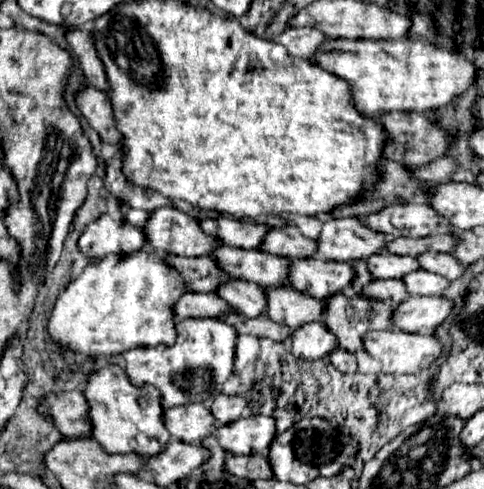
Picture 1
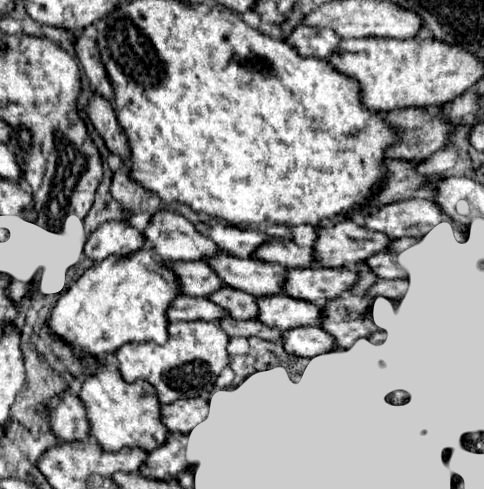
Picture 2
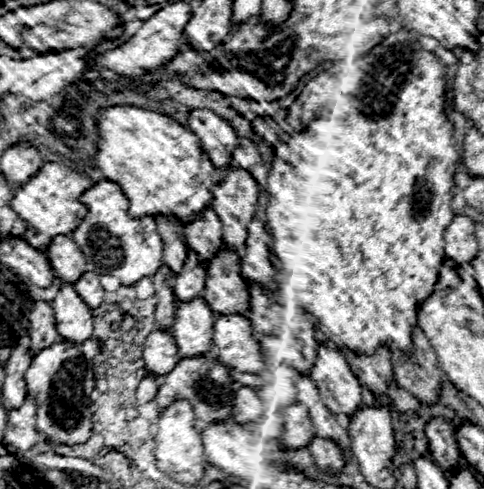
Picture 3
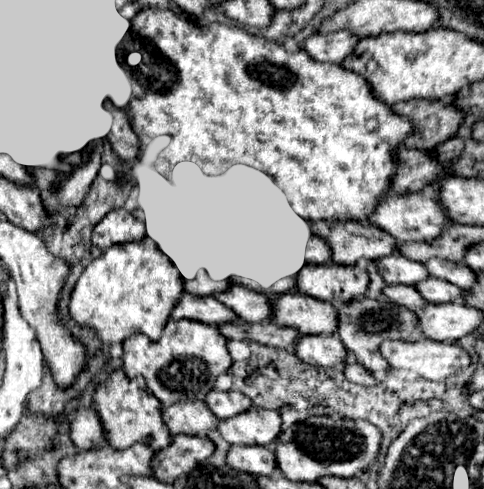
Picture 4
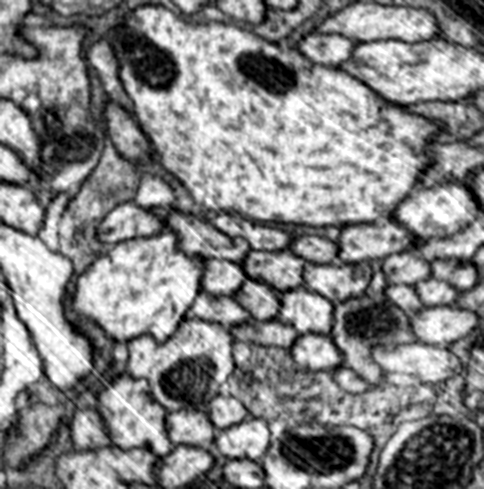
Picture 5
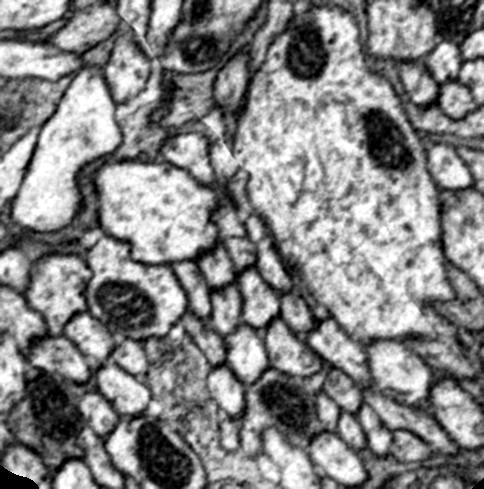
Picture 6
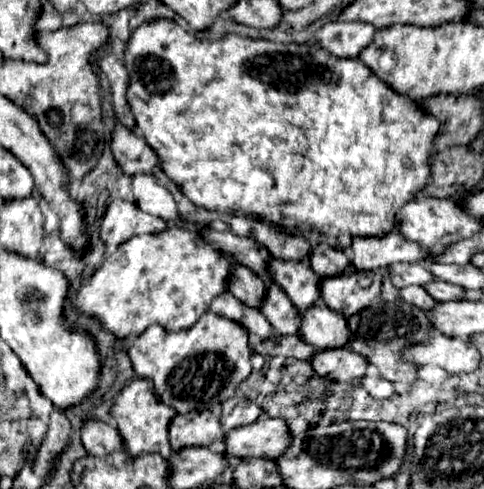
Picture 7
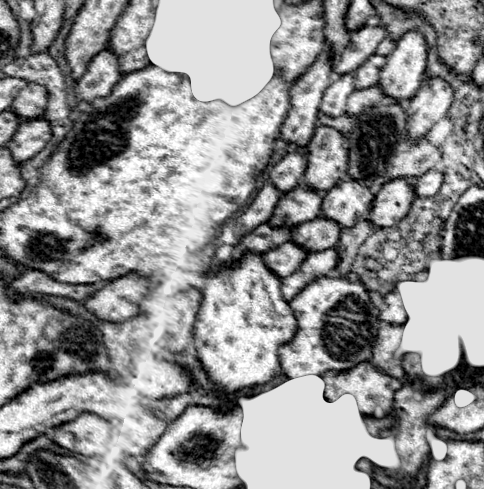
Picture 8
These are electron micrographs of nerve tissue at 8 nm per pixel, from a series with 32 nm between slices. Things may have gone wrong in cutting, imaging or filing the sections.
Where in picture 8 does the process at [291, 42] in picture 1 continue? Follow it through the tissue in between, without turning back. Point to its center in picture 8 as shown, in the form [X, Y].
[99, 80]

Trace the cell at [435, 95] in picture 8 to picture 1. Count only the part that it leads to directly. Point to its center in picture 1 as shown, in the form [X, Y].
[401, 353]

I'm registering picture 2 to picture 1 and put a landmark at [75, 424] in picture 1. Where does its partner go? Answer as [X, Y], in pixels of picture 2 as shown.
[67, 426]

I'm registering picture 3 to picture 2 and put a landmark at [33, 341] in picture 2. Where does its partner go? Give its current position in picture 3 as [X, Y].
[75, 95]

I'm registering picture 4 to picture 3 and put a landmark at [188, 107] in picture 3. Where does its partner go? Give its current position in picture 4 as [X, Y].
[85, 244]

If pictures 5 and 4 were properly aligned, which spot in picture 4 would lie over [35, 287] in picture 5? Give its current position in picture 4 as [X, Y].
[38, 286]

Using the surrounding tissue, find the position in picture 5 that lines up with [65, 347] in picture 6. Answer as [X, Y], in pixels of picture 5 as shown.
[183, 454]

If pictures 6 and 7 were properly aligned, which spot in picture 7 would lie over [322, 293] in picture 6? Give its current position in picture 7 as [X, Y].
[331, 224]

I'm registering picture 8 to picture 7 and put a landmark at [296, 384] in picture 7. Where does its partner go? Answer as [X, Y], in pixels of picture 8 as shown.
[390, 250]

